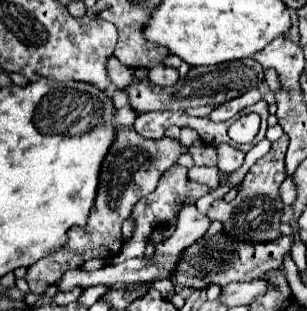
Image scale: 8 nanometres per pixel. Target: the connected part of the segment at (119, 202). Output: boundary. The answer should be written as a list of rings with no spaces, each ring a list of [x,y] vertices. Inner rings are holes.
[[[117,125],[117,137],[115,137],[115,143],[113,143],[113,147],[111,147],[111,151],[109,151],[109,155],[103,163],[101,185],[99,185],[95,207],[91,209],[87,225],[85,227],[73,227],[69,231],[69,241],[65,245],[65,249],[69,253],[47,255],[27,269],[25,281],[29,283],[31,293],[43,293],[51,283],[57,283],[63,277],[65,271],[79,269],[85,261],[89,261],[93,257],[113,259],[123,247],[121,225],[131,215],[135,203],[141,197],[149,195],[157,187],[159,177],[171,165],[175,165],[177,159],[185,153],[189,153],[195,159],[195,165],[215,165],[217,163],[215,147],[207,147],[207,145],[185,147],[185,145],[181,145],[179,139],[171,139],[171,137],[143,139],[137,131],[131,131],[127,127]]]

